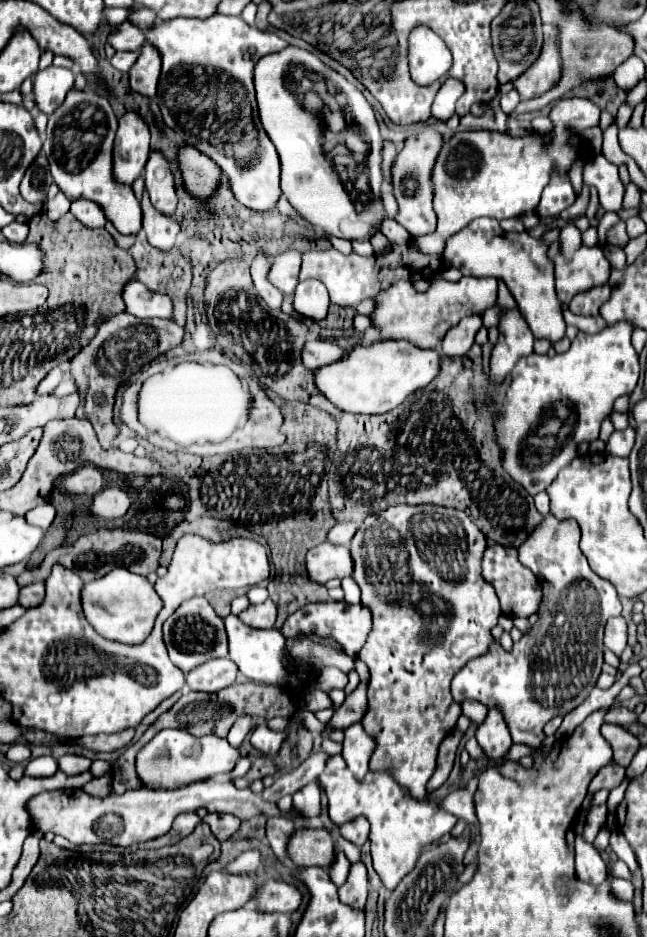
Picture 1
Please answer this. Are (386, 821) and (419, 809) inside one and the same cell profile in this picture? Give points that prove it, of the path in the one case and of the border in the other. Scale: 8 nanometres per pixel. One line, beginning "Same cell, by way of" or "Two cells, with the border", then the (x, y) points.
Same cell, by way of (410, 818)

